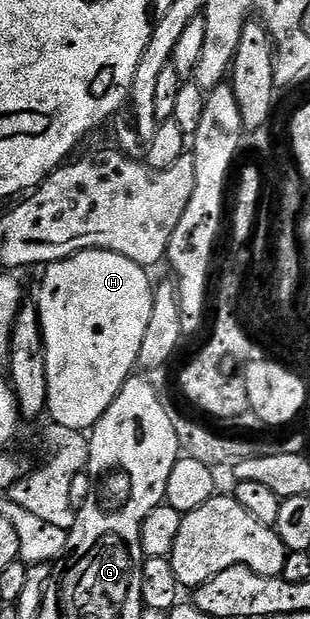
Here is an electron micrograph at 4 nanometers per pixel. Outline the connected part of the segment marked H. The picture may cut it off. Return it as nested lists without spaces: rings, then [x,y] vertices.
[[[88,249],[82,253],[76,253],[74,257],[68,257],[57,261],[53,265],[44,266],[45,278],[41,281],[41,295],[37,299],[38,312],[41,314],[41,327],[46,345],[47,361],[47,405],[48,416],[55,424],[62,424],[65,427],[80,429],[82,431],[92,430],[99,418],[105,414],[107,407],[119,395],[119,391],[125,386],[125,380],[134,376],[139,365],[139,351],[143,347],[143,339],[147,335],[148,324],[151,323],[153,307],[154,282],[149,282],[149,277],[144,268],[127,259],[122,253],[112,253],[102,249]]]

